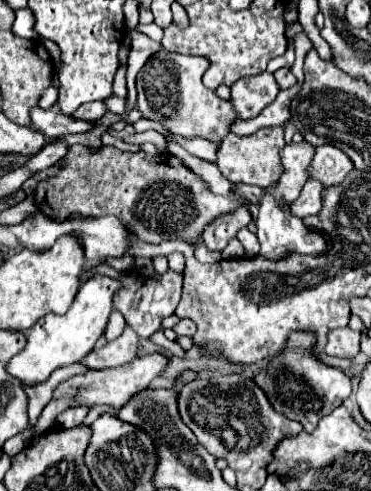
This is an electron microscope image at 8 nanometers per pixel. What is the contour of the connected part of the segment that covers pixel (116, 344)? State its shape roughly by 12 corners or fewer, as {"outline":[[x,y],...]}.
{"outline":[[129,325],[81,361],[87,369],[119,367],[137,357]]}

